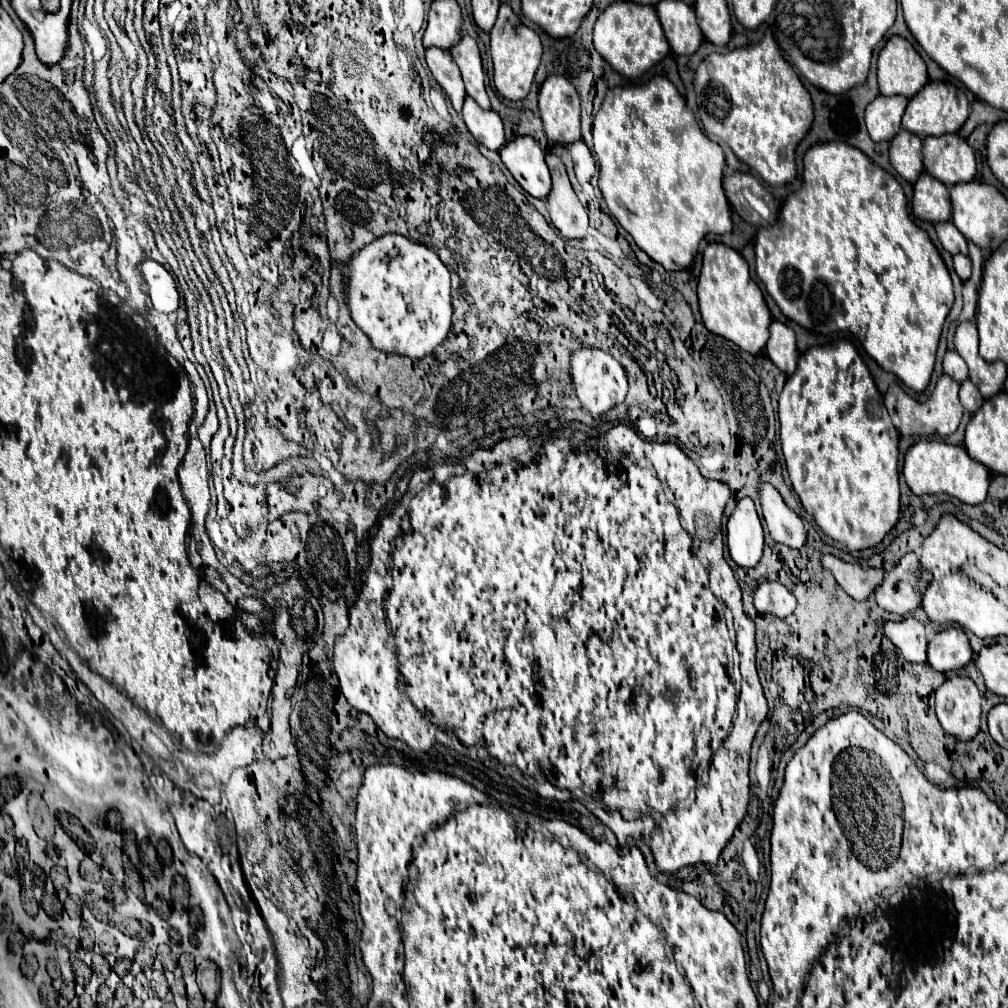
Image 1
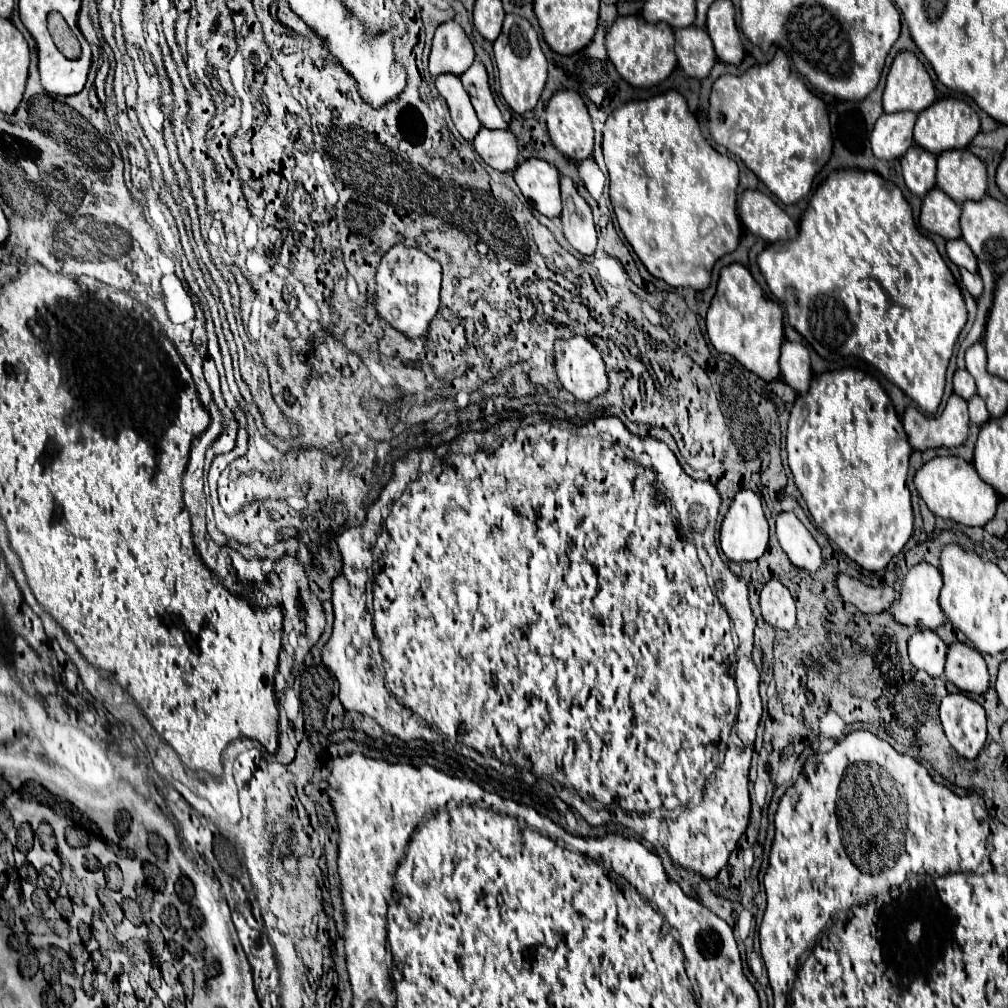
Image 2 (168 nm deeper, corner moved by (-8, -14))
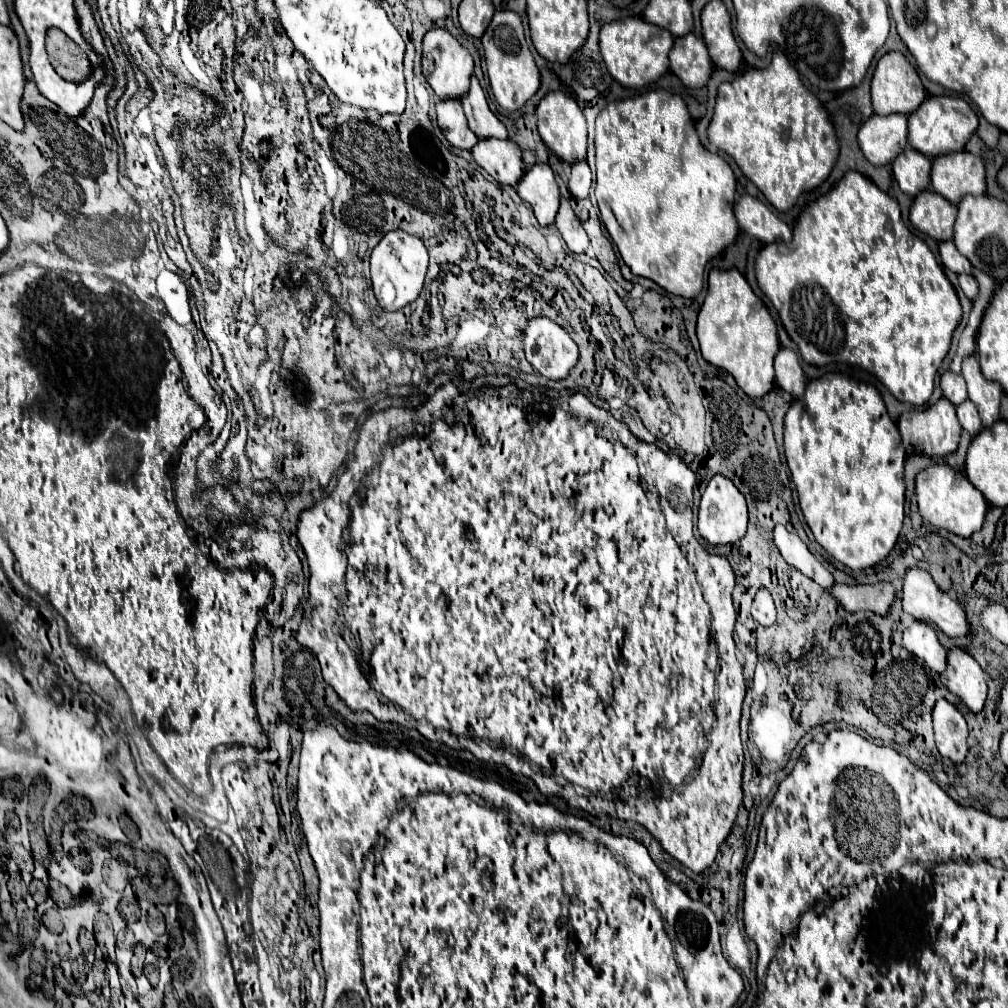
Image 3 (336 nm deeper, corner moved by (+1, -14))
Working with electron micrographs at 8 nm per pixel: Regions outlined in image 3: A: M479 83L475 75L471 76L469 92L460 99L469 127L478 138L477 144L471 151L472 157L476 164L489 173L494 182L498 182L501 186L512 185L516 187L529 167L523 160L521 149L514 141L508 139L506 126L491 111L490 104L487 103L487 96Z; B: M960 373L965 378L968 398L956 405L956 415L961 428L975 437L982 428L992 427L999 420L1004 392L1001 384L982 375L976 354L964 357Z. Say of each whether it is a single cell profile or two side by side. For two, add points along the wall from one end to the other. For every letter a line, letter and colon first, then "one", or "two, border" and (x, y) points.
A: two, border (507, 139), (492, 137), (480, 138), (478, 140)
B: two, border (968, 397), (974, 404), (983, 427)

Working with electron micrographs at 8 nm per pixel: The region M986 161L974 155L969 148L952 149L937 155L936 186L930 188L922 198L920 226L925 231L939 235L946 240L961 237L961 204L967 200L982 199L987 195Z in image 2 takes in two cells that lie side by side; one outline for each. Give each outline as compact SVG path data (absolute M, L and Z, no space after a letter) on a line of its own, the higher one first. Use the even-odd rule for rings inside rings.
M969 148L952 149L937 155L936 186L958 204L987 195L986 161Z
M938 186L930 188L922 199L919 225L925 231L936 233L946 240L961 237L961 204L956 203Z

